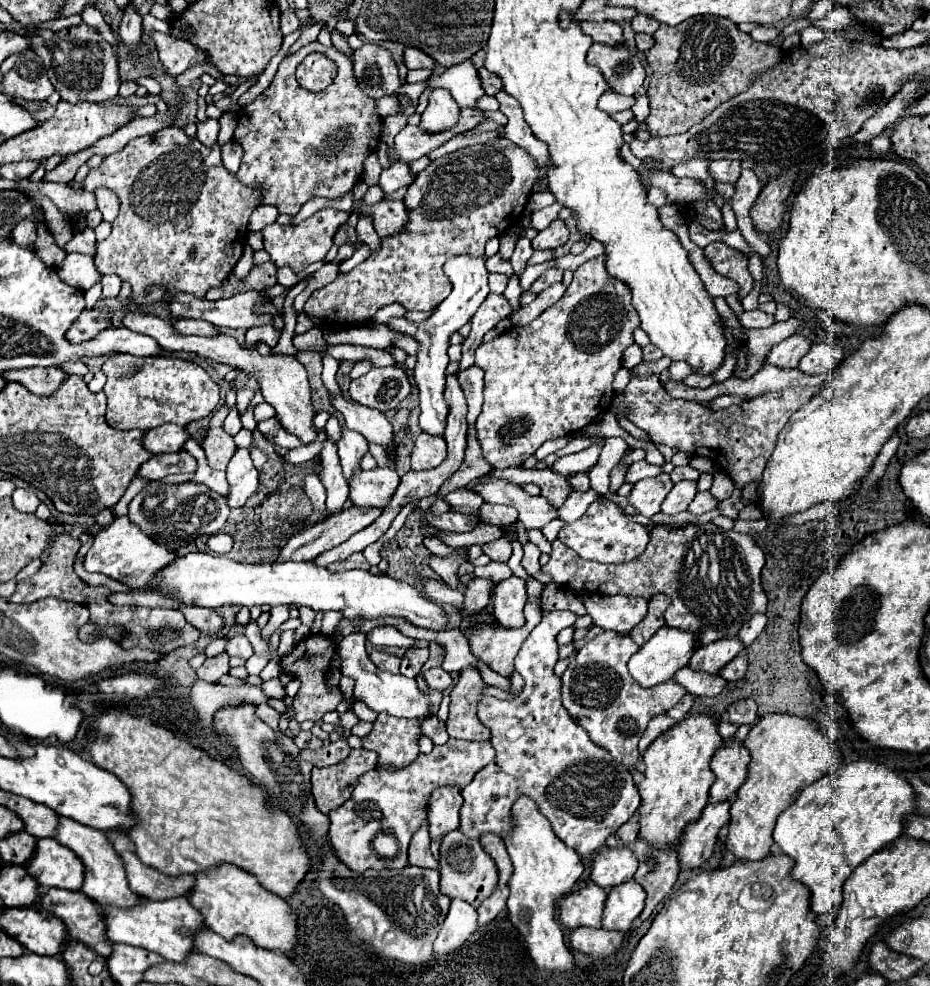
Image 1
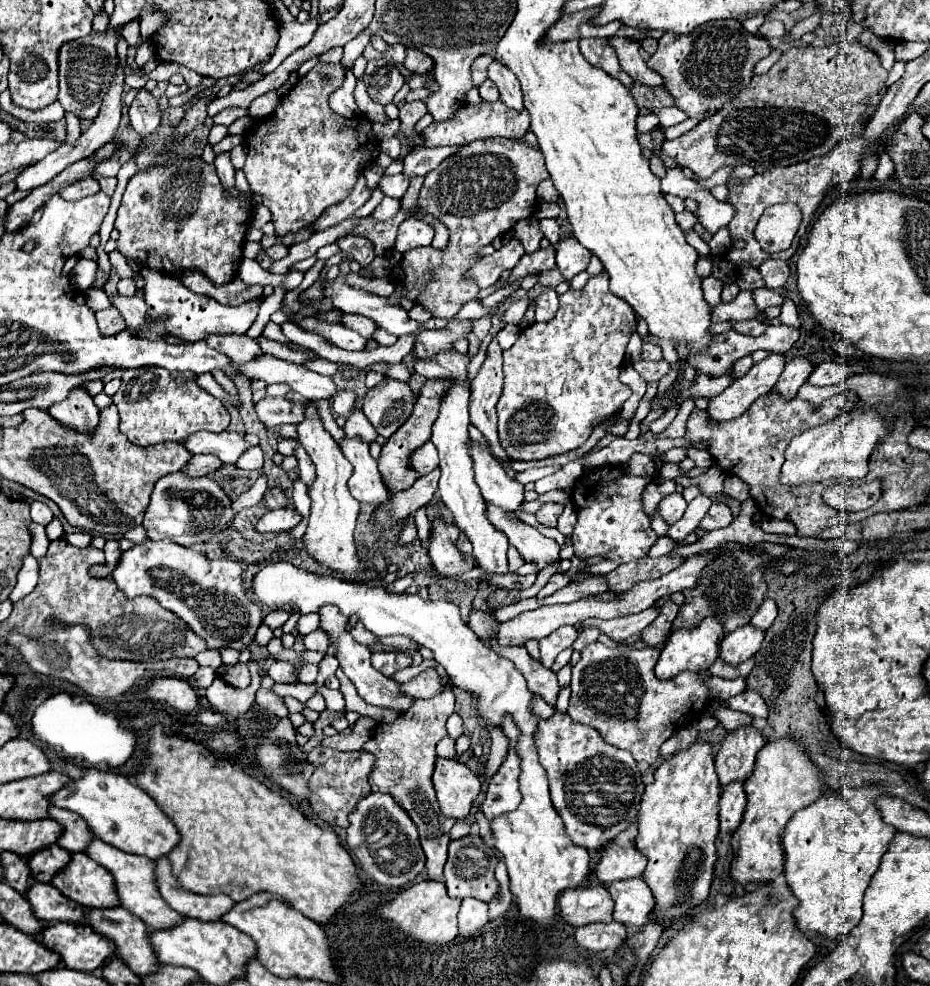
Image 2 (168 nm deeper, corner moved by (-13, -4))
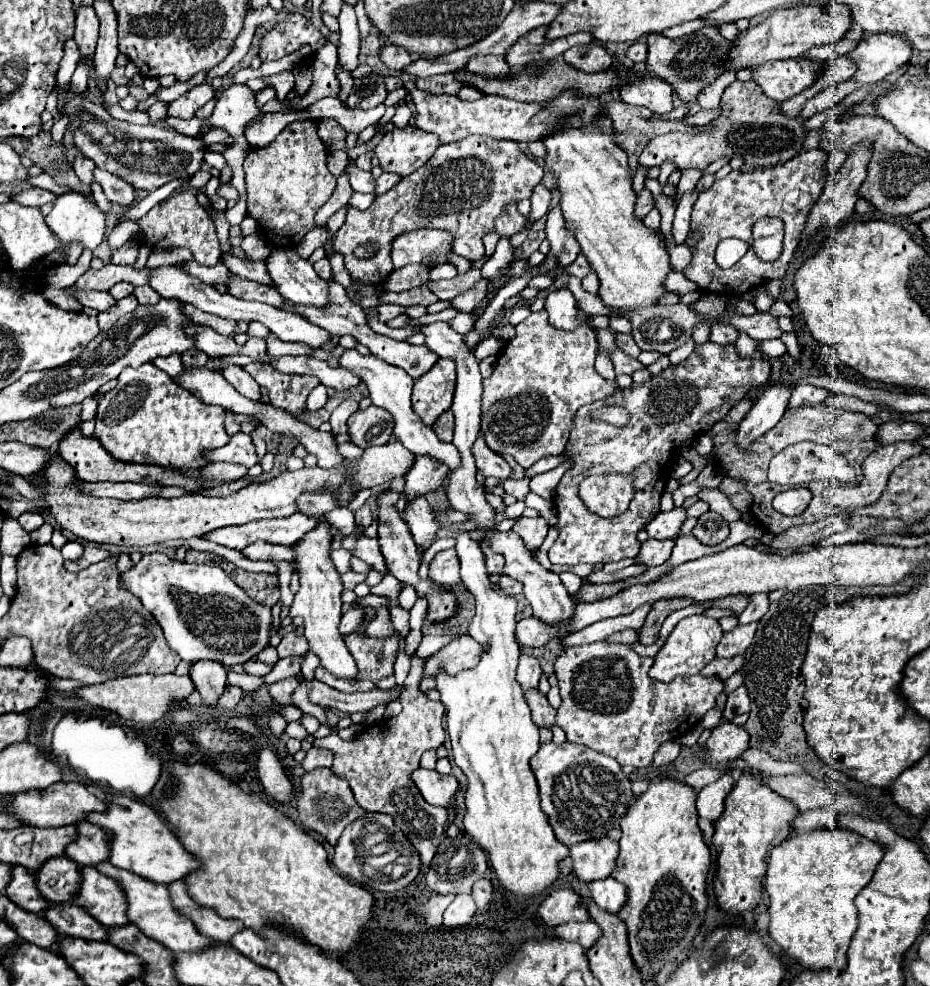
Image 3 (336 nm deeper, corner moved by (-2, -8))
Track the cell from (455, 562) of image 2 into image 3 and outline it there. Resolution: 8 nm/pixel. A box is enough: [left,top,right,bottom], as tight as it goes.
[402,498,438,550]

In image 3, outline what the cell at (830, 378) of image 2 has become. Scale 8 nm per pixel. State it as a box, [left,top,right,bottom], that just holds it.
[788,384,828,408]

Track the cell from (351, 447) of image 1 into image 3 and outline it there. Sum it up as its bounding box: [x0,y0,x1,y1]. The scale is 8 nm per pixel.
[330,400,358,434]

